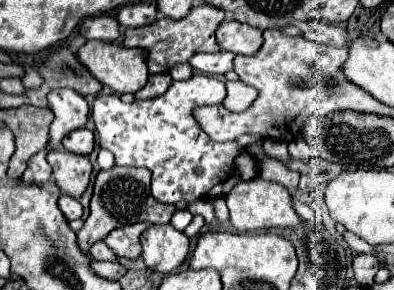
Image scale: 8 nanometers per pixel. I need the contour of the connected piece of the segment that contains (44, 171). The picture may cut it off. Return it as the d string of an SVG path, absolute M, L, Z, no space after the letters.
M40 150L40 152L28 162L28 168L26 168L22 180L28 182L28 184L44 184L44 182L50 180L50 176L52 176L52 168L50 168L50 164L46 162L46 150Z

